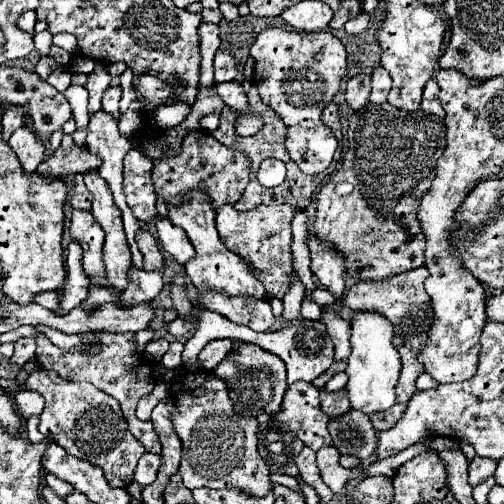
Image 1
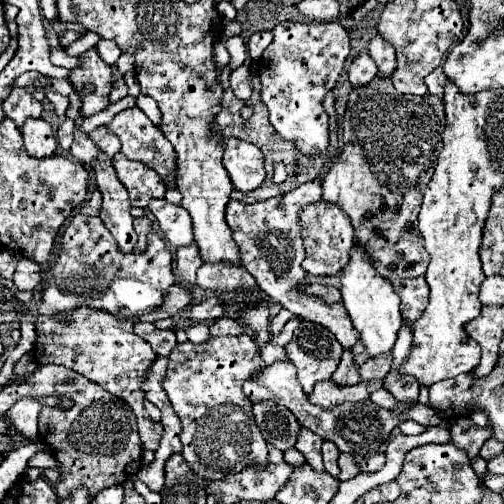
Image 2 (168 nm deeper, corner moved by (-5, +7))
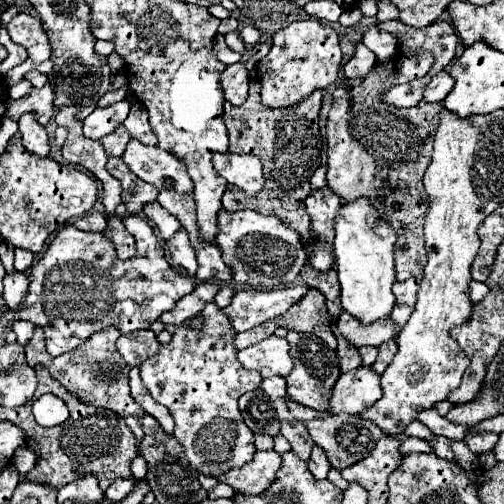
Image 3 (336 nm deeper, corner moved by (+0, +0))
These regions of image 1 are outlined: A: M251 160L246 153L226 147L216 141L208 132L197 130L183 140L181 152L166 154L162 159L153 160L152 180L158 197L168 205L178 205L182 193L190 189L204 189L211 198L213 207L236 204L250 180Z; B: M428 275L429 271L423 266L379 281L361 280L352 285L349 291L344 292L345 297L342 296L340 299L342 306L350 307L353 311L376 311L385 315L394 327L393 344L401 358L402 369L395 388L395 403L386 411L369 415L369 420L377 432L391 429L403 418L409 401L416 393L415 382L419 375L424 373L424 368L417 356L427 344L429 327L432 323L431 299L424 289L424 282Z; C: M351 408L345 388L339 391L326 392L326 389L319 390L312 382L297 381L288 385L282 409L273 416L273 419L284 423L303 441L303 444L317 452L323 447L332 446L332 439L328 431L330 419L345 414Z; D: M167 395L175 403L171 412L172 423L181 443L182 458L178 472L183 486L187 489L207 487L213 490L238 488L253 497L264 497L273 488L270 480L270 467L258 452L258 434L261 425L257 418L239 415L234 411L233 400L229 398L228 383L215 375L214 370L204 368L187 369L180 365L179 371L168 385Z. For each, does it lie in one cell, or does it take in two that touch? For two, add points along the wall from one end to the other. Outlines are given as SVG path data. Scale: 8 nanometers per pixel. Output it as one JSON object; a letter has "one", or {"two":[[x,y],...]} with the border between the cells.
{"A":"one","B":"one","C":{"two":[[320,390],[320,406],[330,418]]},"D":"one"}

